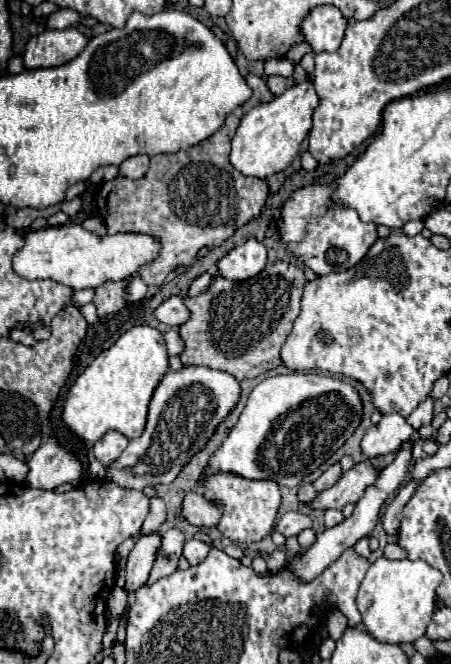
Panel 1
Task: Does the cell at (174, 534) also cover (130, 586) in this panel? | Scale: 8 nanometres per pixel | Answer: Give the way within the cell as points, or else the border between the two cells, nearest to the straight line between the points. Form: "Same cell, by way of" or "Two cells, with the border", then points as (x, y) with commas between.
Two cells, with the border (146, 585), (152, 566), (155, 562), (155, 553), (158, 551), (159, 545), (161, 544), (160, 534)

